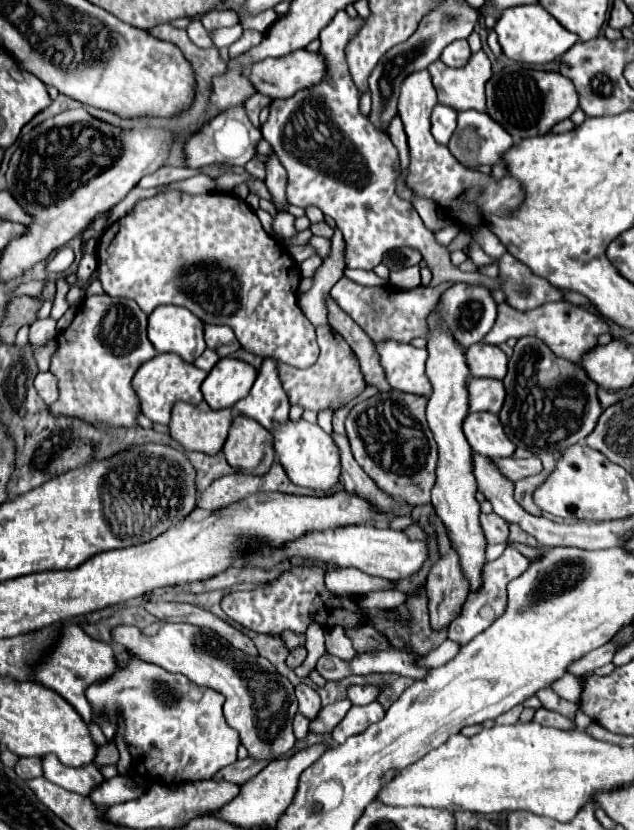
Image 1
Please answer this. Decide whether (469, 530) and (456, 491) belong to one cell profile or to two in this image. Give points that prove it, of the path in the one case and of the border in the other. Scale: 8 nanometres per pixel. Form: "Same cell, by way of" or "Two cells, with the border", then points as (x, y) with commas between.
Same cell, by way of (471, 523)

